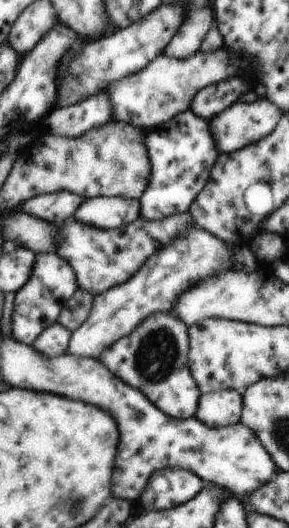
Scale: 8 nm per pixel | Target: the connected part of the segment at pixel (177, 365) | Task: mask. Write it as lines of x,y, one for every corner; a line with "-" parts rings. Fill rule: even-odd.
156,313
150,315
140,326
122,337
118,342
103,350
101,358
104,366
121,381
139,390
158,410
175,419
187,419
195,416
201,397
200,389
191,375
188,362
189,326
186,326
172,313

